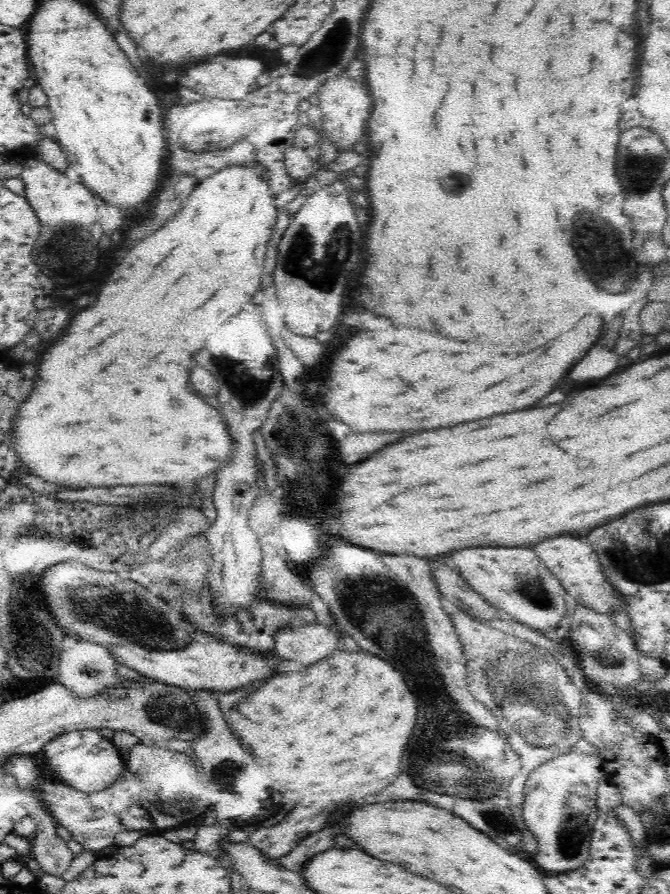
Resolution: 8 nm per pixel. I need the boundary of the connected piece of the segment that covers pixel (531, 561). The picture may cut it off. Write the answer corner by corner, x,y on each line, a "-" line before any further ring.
466,548
452,554
462,578
504,618
548,632
568,618
564,587
530,548

